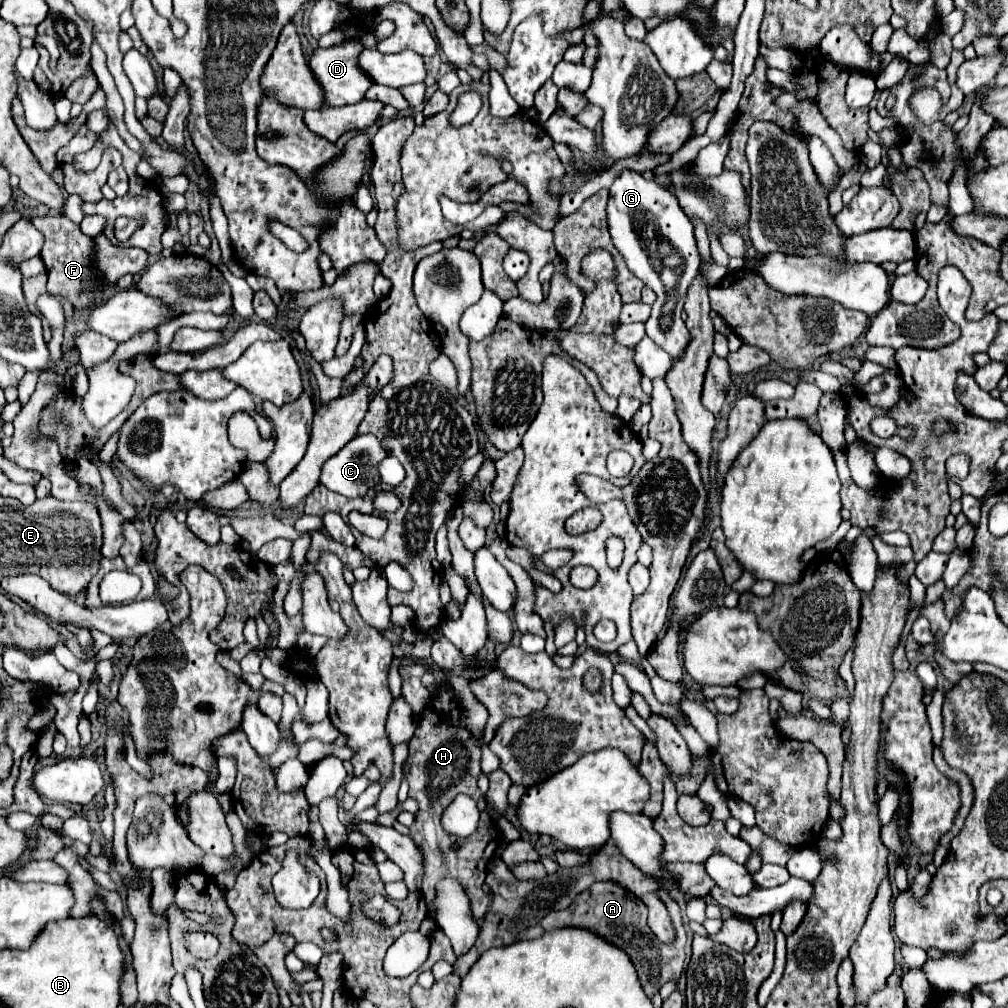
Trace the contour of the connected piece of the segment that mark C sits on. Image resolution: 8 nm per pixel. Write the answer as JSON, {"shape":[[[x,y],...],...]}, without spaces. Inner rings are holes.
{"shape":[[[372,434],[356,436],[336,456],[332,456],[328,462],[324,462],[320,482],[328,490],[338,492],[346,498],[360,498],[368,492],[368,488],[372,488],[380,480],[380,476],[376,472],[376,462],[380,462],[384,456],[386,456],[386,450],[380,446],[376,436],[372,436]]]}

